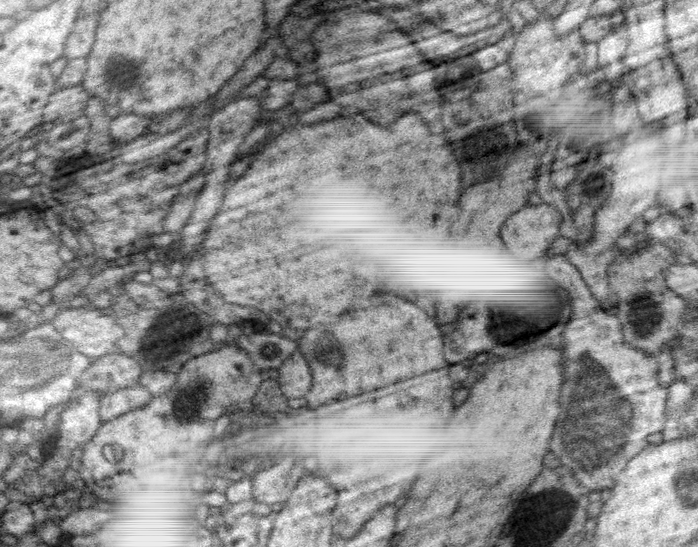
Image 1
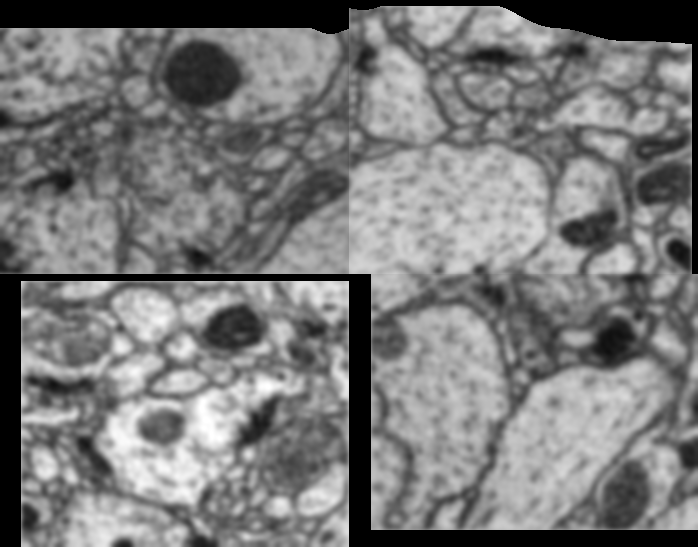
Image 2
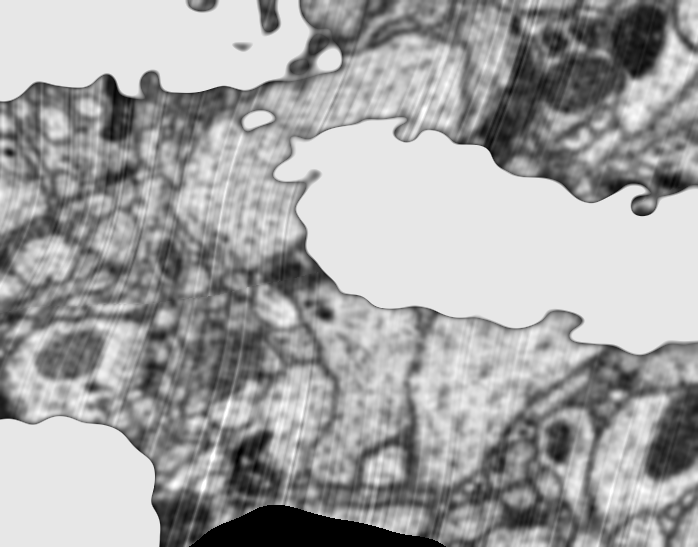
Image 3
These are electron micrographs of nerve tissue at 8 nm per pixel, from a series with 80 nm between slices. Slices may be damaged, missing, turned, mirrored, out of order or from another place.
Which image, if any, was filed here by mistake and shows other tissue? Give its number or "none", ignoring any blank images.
none

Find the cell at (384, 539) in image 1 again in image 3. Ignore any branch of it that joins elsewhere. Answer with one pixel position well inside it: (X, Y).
(387, 467)

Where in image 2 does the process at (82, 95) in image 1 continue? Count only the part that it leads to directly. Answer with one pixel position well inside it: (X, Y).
(137, 89)

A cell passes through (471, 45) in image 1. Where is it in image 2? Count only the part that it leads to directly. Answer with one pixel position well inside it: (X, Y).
(459, 111)

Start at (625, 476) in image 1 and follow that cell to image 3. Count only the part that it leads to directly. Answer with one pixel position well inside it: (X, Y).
(654, 450)

